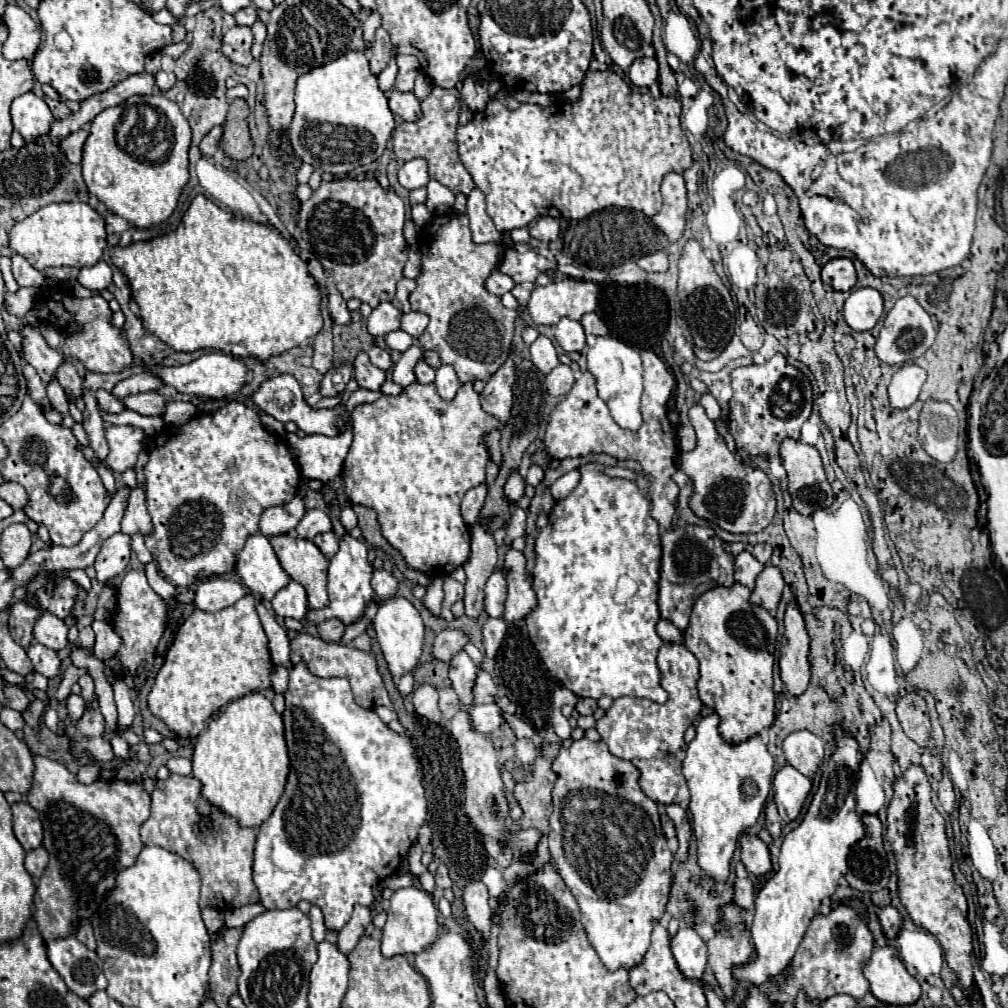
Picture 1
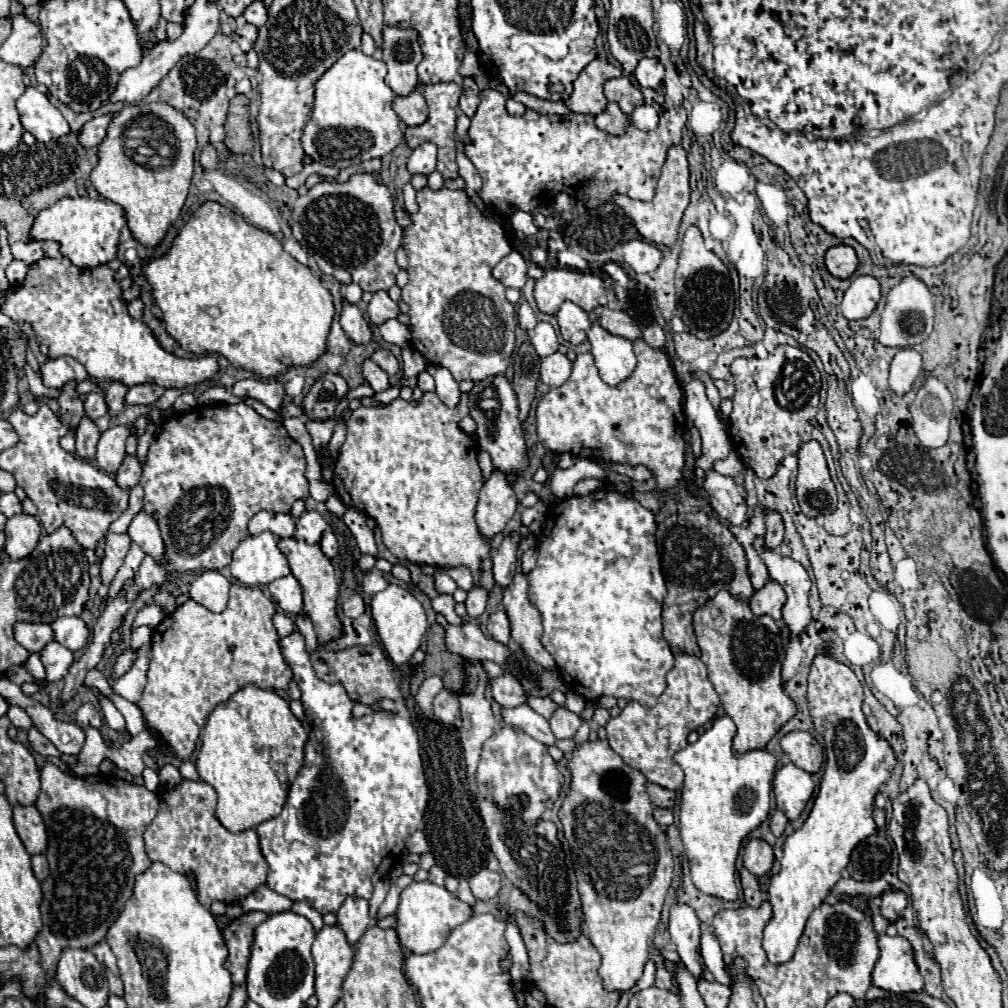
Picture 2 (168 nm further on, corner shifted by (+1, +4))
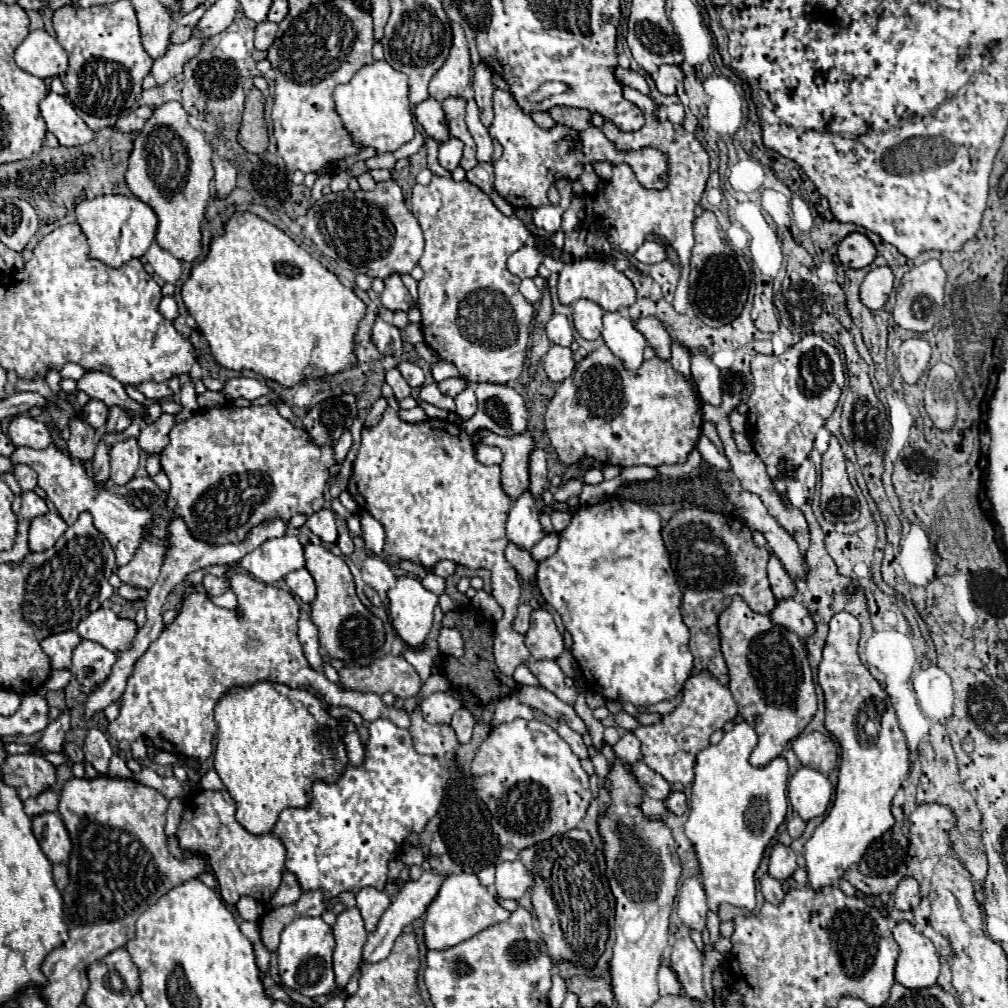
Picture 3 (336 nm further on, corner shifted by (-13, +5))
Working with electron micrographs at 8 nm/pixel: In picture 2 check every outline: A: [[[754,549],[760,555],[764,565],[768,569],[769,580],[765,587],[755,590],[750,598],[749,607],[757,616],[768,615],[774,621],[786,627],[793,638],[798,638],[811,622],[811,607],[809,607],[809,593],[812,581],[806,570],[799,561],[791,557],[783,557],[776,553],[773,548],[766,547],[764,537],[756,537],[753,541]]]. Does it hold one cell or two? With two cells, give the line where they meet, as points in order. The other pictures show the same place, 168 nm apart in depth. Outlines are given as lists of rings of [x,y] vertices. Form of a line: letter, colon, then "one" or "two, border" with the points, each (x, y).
A: two, border (769, 580), (773, 580), (785, 594), (786, 599), (781, 608), (782, 623)

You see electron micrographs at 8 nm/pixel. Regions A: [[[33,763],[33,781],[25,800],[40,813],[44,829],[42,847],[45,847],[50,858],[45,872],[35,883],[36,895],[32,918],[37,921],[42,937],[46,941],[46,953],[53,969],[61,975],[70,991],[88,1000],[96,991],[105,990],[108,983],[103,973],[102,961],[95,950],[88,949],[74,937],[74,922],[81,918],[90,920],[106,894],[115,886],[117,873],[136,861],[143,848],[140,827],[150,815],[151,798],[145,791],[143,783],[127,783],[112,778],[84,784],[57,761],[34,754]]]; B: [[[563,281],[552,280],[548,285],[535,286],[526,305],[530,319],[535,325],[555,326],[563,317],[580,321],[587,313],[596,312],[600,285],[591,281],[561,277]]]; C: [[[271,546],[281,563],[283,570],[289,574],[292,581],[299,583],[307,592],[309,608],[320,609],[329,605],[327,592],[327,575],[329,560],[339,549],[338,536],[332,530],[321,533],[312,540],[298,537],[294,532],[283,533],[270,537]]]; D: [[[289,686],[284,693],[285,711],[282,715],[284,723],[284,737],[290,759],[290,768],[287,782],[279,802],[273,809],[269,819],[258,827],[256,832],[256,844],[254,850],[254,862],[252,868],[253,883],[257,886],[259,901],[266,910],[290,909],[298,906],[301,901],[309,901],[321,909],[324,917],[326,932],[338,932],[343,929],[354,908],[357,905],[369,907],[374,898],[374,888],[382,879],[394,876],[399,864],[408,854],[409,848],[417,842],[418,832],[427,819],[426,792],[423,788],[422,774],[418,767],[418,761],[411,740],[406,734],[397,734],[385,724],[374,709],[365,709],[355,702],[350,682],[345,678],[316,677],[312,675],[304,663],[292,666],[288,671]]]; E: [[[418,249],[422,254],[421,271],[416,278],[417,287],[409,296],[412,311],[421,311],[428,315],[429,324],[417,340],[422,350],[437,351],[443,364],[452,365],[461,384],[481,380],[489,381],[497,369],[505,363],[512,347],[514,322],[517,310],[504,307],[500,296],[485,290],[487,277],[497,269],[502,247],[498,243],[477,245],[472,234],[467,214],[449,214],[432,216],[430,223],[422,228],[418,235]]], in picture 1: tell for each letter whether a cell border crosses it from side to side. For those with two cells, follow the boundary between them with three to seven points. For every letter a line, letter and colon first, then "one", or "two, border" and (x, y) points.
A: two, border (73, 935), (55, 937), (46, 942)
B: one
C: two, border (312, 539), (312, 542), (328, 560)
D: one
E: one

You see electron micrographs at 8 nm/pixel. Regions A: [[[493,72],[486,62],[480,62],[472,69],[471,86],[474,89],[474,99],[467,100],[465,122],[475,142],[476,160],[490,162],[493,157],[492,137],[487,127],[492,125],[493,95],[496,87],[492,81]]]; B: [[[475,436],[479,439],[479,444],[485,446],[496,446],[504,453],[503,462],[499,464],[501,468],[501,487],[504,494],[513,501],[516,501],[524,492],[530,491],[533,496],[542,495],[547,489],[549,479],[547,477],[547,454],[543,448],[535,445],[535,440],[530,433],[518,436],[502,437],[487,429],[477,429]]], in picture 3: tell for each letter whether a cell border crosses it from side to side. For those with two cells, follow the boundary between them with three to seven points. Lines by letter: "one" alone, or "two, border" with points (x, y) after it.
A: two, border (474, 99), (478, 108), (478, 117), (486, 127)
B: two, border (535, 445), (529, 452), (527, 461), (529, 490)

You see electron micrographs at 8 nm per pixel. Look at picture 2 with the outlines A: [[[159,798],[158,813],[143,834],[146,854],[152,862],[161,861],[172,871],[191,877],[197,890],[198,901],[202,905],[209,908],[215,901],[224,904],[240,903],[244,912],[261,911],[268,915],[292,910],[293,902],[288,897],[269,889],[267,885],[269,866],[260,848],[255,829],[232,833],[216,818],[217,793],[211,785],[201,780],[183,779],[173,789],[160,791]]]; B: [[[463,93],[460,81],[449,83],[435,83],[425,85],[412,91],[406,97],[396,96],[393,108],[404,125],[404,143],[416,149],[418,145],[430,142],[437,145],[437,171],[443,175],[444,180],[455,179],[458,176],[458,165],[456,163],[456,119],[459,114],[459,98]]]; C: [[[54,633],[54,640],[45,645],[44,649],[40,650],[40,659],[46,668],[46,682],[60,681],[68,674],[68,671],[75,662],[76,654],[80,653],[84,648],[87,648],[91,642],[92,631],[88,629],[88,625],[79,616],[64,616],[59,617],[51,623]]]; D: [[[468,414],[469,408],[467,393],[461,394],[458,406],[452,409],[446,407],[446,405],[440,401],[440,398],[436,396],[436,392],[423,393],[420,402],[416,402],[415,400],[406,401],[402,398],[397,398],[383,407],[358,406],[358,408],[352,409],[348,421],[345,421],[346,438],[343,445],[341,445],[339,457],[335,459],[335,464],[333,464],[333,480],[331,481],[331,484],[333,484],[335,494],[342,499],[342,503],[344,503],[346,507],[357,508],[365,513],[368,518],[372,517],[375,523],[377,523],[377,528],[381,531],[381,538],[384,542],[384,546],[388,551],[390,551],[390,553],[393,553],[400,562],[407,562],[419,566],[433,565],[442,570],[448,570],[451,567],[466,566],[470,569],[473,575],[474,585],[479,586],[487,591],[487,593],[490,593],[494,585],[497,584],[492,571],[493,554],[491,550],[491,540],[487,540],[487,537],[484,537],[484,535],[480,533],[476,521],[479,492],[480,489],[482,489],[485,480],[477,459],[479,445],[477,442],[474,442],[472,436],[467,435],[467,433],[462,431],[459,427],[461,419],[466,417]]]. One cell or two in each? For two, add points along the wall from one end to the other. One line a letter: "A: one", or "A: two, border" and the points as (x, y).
A: two, border (266, 884), (260, 884), (240, 903)
B: two, border (422, 87), (422, 96), (428, 110), (427, 119), (416, 126), (404, 127)
C: two, border (54, 640), (66, 646), (77, 653)
D: one

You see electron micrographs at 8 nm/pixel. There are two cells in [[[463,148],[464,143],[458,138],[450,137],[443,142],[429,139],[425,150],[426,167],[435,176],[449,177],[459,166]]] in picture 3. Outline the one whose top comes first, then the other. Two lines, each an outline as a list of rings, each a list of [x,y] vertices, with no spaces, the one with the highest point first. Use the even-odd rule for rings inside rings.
[[[450,137],[449,140],[438,143],[438,162],[442,168],[454,171],[459,166],[462,158],[464,143],[458,138]]]
[[[429,139],[427,143],[427,149],[425,150],[426,154],[426,167],[432,172],[435,176],[449,177],[451,172],[445,170],[440,166],[438,162],[438,143],[436,139]]]

